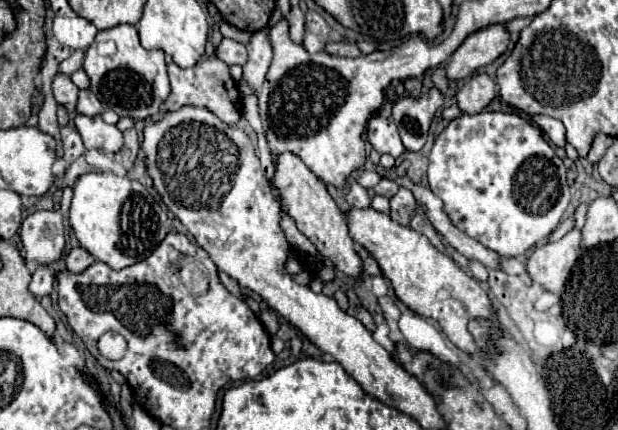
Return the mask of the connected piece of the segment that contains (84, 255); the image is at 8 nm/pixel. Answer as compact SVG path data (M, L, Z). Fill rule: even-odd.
M77 246L77 248L71 248L71 252L67 254L67 260L65 260L65 264L67 264L67 270L71 270L71 272L83 272L87 266L91 266L95 262L95 258L85 250L85 248L81 248L81 246Z

